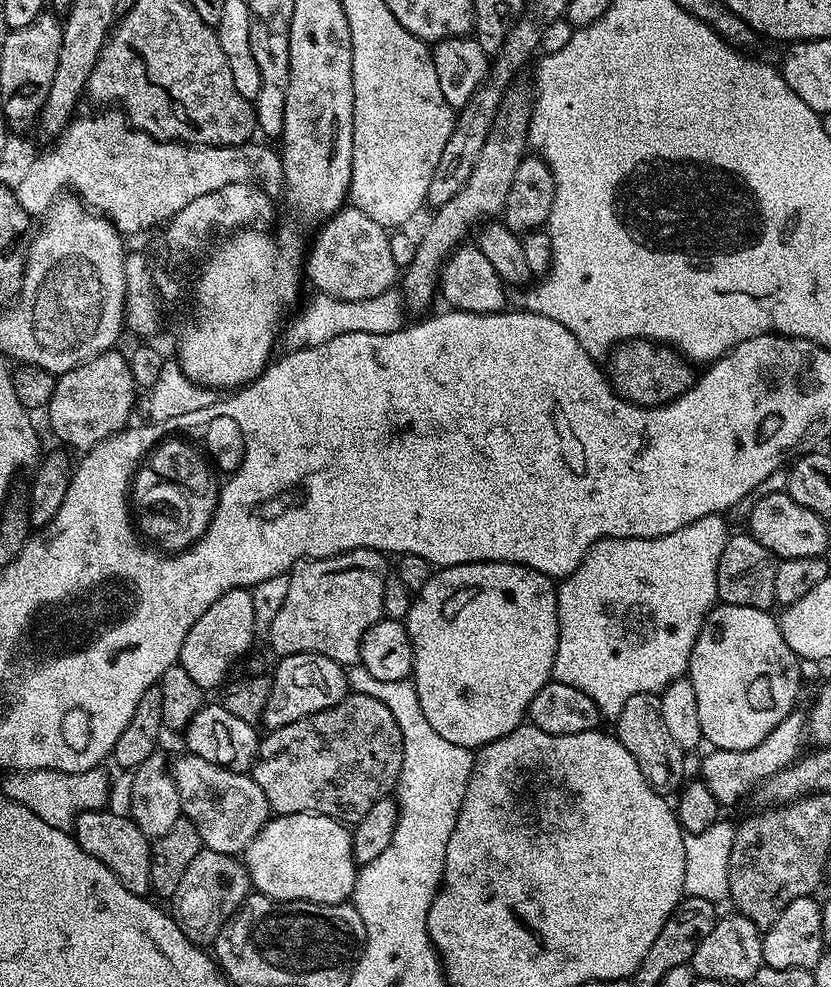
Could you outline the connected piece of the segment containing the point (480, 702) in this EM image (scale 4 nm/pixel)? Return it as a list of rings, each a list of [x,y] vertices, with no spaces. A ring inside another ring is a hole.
[[[478,562],[477,564],[459,564],[433,571],[432,576],[411,597],[408,617],[408,633],[414,650],[414,666],[411,679],[416,686],[418,702],[422,706],[422,714],[426,714],[426,722],[446,738],[446,742],[454,742],[454,746],[462,746],[469,750],[479,750],[484,745],[510,734],[521,724],[525,723],[530,702],[534,702],[534,694],[542,690],[553,679],[552,667],[556,661],[558,650],[558,606],[556,605],[556,589],[553,577],[542,574],[533,568],[521,564],[507,564],[506,562]]]

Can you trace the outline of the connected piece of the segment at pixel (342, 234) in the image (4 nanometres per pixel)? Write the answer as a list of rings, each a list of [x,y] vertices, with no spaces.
[[[345,206],[336,213],[334,225],[336,232],[324,232],[316,241],[311,241],[306,252],[306,276],[312,279],[312,284],[316,287],[317,293],[325,296],[333,296],[339,300],[363,300],[372,302],[375,296],[380,296],[392,283],[398,280],[398,270],[396,274],[396,256],[392,253],[392,244],[388,241],[389,233],[379,224],[374,222],[374,218],[366,218],[362,210]]]

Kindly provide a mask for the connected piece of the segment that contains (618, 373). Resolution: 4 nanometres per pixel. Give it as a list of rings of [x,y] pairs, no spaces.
[[[626,340],[623,344],[616,345],[606,360],[606,375],[612,381],[612,389],[623,400],[631,404],[642,404],[649,408],[655,404],[666,404],[669,400],[678,398],[694,382],[693,365],[675,348],[654,340]]]

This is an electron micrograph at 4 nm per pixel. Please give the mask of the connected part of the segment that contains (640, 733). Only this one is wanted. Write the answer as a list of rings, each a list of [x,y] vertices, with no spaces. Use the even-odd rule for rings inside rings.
[[[657,693],[634,694],[634,698],[624,704],[620,715],[615,717],[614,724],[616,739],[622,742],[622,746],[626,746],[626,750],[630,750],[630,754],[634,754],[634,762],[638,762],[638,770],[642,770],[650,787],[661,794],[669,794],[672,791],[675,793],[685,783],[685,753],[676,745],[674,738],[670,738],[670,730],[662,718]]]

